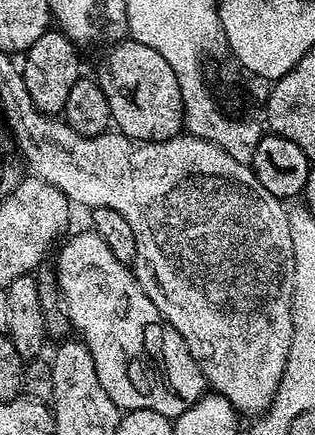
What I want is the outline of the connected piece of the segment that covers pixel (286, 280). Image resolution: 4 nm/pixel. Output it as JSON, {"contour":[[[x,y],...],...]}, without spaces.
{"contour":[[[20,104],[16,108],[20,116],[24,116],[24,136],[36,144],[32,148],[32,160],[36,160],[35,175],[41,176],[46,182],[50,182],[73,205],[85,204],[88,210],[94,208],[113,208],[130,222],[130,230],[134,230],[136,239],[136,258],[134,261],[134,275],[136,283],[142,286],[142,290],[158,306],[158,310],[164,315],[164,320],[178,330],[178,334],[184,339],[184,345],[190,350],[195,358],[196,364],[203,372],[205,381],[212,384],[219,395],[227,398],[237,413],[244,412],[251,418],[259,417],[267,412],[272,405],[272,399],[276,396],[278,386],[282,382],[284,367],[290,354],[294,326],[292,325],[292,289],[294,287],[294,261],[292,259],[292,239],[290,238],[290,226],[288,224],[289,209],[283,208],[281,197],[270,194],[262,182],[252,173],[251,167],[247,164],[240,164],[230,154],[226,154],[217,144],[209,144],[206,140],[195,138],[173,138],[171,140],[158,140],[155,142],[137,142],[129,140],[123,134],[105,134],[103,136],[77,136],[76,132],[62,118],[47,112],[40,112],[28,104]]]}

